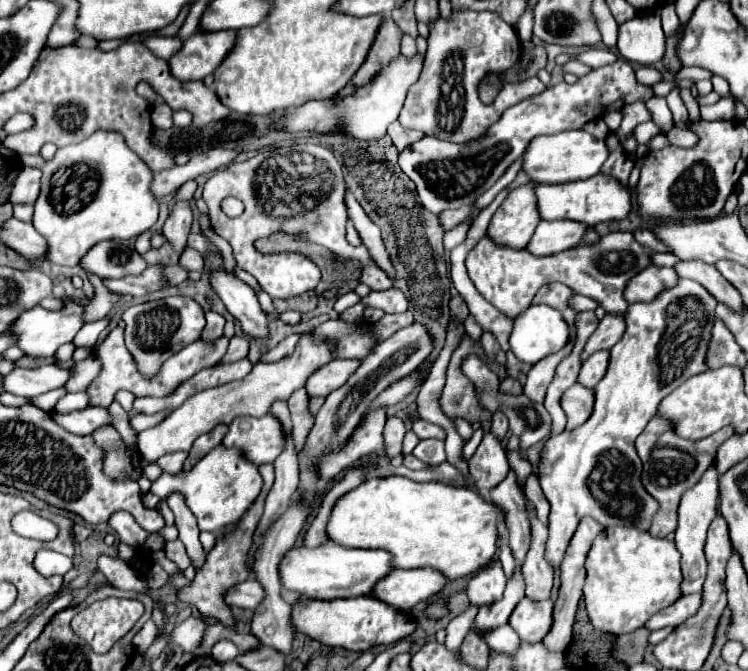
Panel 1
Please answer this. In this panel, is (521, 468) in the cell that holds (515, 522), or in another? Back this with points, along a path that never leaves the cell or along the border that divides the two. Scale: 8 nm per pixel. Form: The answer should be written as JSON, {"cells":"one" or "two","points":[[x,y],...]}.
{"cells":"two","points":[[511,472],[515,475],[515,484],[518,484],[519,488],[523,489]]}

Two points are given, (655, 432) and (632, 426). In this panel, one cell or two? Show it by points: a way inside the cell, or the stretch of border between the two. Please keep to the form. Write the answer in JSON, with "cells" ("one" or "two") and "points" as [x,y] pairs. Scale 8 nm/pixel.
{"cells":"two","points":[[657,512],[659,503],[650,495],[650,492],[642,483],[643,463],[636,451],[635,442],[650,422],[650,419],[658,412]]}

